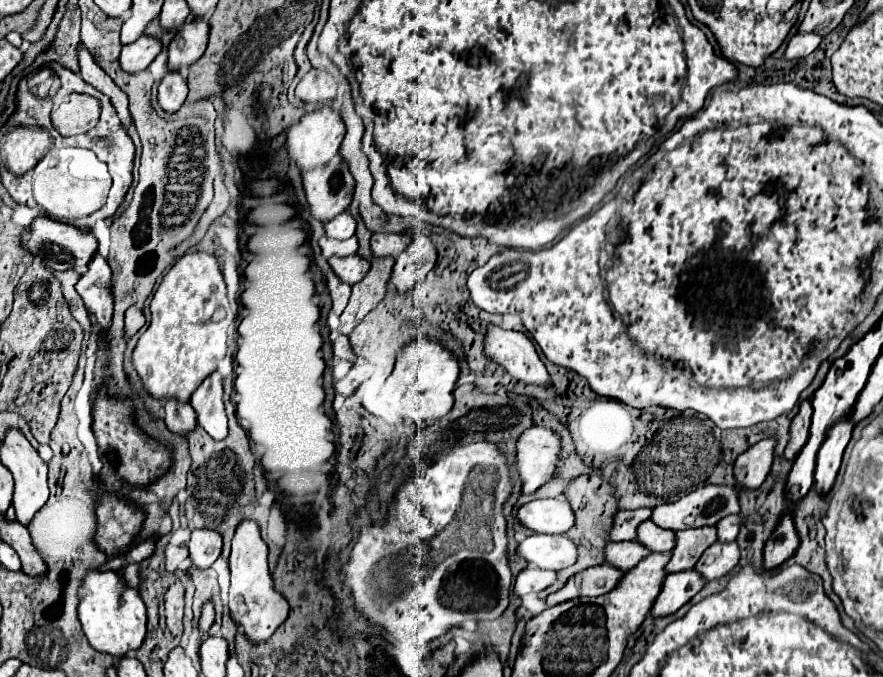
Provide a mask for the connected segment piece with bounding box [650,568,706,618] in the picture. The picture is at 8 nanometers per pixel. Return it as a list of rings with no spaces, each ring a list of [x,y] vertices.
[[[696,568],[668,574],[660,596],[656,598],[652,606],[652,616],[668,616],[674,614],[678,608],[682,608],[694,594],[702,590],[706,580],[696,572]]]

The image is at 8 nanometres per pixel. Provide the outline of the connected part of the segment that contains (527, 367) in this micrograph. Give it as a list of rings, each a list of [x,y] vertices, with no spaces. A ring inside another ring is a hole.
[[[490,326],[484,352],[524,384],[550,384],[550,376],[540,362],[534,344],[522,332]]]

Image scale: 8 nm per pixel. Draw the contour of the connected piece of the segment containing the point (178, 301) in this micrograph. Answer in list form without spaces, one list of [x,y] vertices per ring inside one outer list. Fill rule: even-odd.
[[[208,252],[184,254],[162,278],[152,296],[150,312],[150,326],[134,350],[134,368],[152,396],[174,396],[190,402],[192,392],[216,370],[218,360],[226,354],[228,326],[234,322],[216,256]]]

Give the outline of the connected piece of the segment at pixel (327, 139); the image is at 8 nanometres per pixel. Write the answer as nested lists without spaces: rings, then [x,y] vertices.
[[[330,106],[312,110],[312,112],[304,114],[300,118],[300,122],[294,124],[286,132],[288,154],[290,154],[290,158],[296,160],[296,164],[302,168],[302,172],[308,172],[308,170],[312,170],[316,166],[322,166],[322,164],[330,162],[330,158],[336,156],[344,134],[346,134],[346,126],[344,126],[344,120],[340,118],[340,114],[336,110],[332,110]]]

